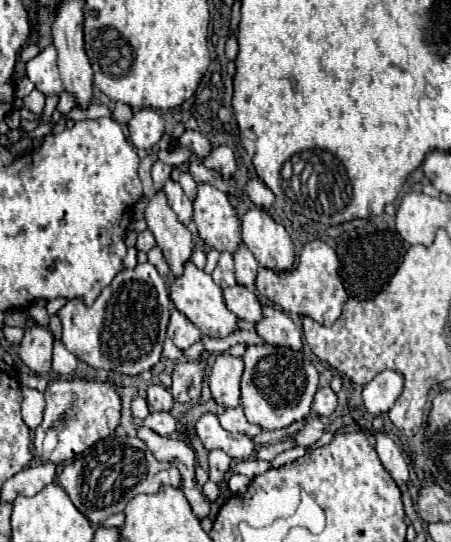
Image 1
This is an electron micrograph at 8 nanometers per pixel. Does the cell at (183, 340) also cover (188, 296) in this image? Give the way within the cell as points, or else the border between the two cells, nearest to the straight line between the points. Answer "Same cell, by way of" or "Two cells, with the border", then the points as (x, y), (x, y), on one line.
Two cells, with the border (172, 309), (177, 309), (177, 311), (186, 315), (187, 319), (190, 319), (191, 323), (194, 323), (195, 327), (199, 328), (202, 336)

